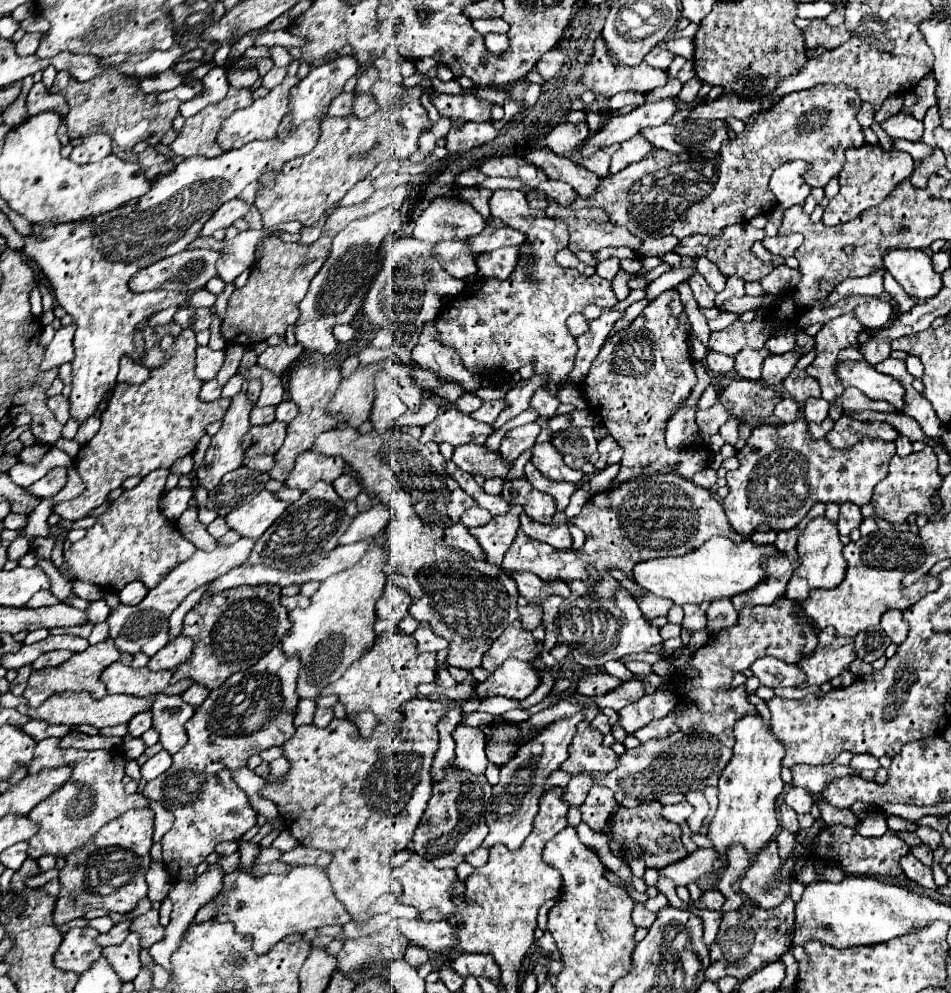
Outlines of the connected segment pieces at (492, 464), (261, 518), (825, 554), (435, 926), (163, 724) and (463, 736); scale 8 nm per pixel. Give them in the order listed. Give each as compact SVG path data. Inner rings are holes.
M472 444L458 446L454 450L452 462L470 474L482 474L484 478L498 476L502 480L508 478L510 468L512 468L502 462L502 454L498 450L490 450L484 444L482 446L472 446Z
M262 490L258 496L254 496L248 504L242 504L234 512L226 516L226 524L230 530L236 530L244 538L260 538L274 520L290 506L290 502L284 502L276 498L276 494Z
M826 516L814 518L798 538L798 554L802 564L788 582L786 598L792 602L802 602L814 588L834 588L836 584L840 584L846 574L846 560L842 556L842 548L844 544L840 542L836 526Z
M420 918L416 920L398 920L396 928L402 936L408 938L410 944L420 946L430 952L442 952L446 948L456 946L456 928L446 920L424 924Z
M156 696L152 704L152 720L154 728L160 732L160 744L166 752L176 754L186 744L186 728L184 724L194 714L194 708L186 704L180 696Z
M458 724L452 732L452 738L456 742L456 768L468 770L476 776L484 774L488 766L488 758L484 752L486 736L480 728L472 728L466 724Z

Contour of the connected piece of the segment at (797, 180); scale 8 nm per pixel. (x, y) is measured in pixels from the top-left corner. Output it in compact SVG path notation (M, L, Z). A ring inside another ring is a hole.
M794 160L788 162L788 168L774 170L770 178L770 190L778 198L778 204L782 208L790 208L794 204L802 204L806 196L810 194L810 186L804 182L802 174L808 170L806 162Z

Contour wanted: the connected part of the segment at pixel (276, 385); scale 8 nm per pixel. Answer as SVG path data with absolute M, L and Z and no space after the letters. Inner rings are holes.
M252 366L248 372L244 372L244 378L252 380L252 378L260 378L262 380L262 392L260 392L260 398L256 402L258 408L264 408L264 406L278 406L282 400L284 400L284 388L282 388L282 380L264 370L262 366Z

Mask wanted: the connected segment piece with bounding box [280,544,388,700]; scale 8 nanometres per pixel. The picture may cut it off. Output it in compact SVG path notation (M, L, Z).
M370 544L364 558L350 570L334 574L322 582L322 586L312 594L308 608L290 610L292 630L280 640L282 652L292 658L300 656L300 676L298 676L298 696L318 700L320 690L336 682L352 662L364 656L376 640L374 620L376 602L384 594L388 576L384 574L386 554L382 544Z

